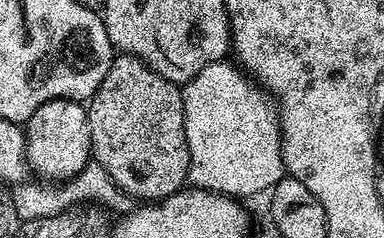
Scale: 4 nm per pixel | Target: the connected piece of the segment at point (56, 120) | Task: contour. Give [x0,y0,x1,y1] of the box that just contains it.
[25,101,92,183]

